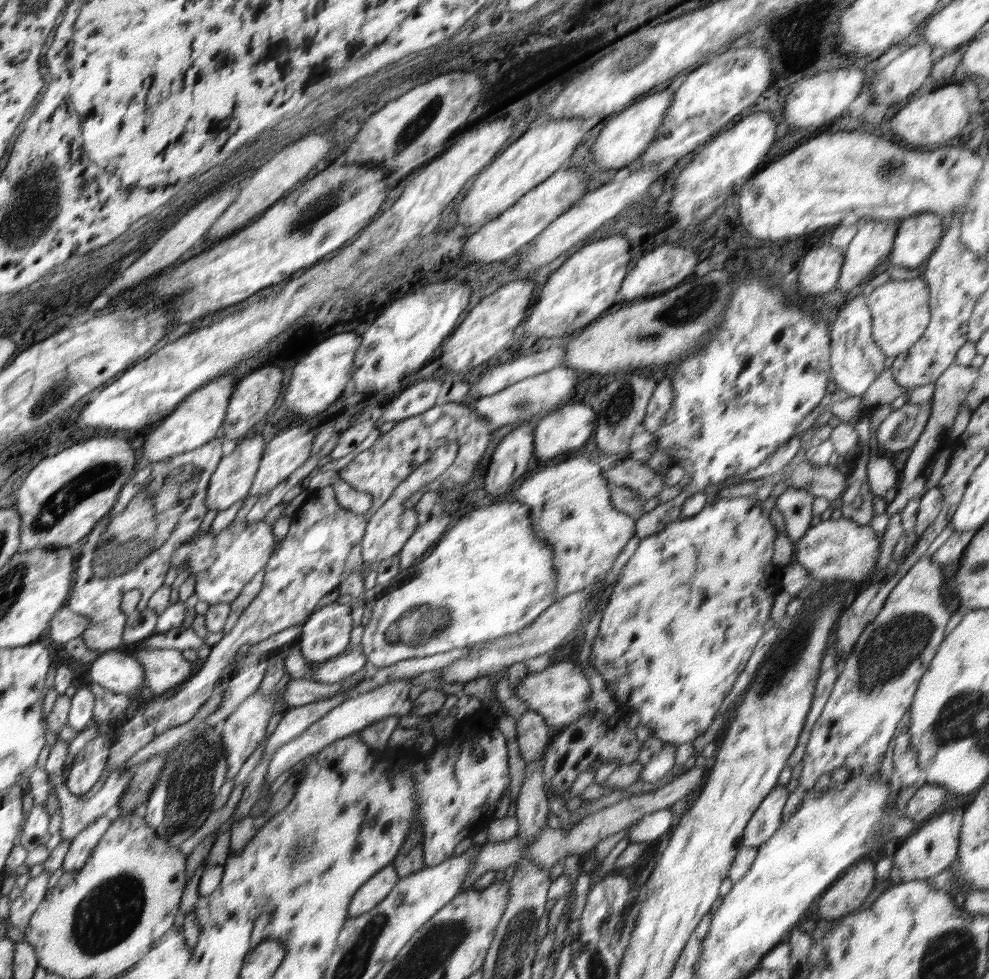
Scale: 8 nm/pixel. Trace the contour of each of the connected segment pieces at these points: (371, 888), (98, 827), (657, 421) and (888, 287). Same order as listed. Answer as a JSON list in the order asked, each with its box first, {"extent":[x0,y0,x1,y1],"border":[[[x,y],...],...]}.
[{"extent":[350,864,399,918],"border":[[[392,864],[385,866],[352,897],[350,916],[354,918],[374,909],[398,883],[399,876],[395,866]]]},{"extent":[61,813,111,873],"border":[[[104,813],[71,840],[68,852],[61,864],[64,873],[76,873],[87,864],[87,860],[95,852],[96,845],[102,840],[103,834],[110,828],[111,822]]]},{"extent":[640,378,674,433],"border":[[[667,378],[662,379],[653,390],[640,429],[650,433],[658,431],[658,429],[662,427],[664,417],[674,400],[673,396],[674,393],[671,380]]]},{"extent":[868,276,929,358],"border":[[[921,276],[910,280],[890,280],[868,295],[871,312],[871,337],[888,358],[895,358],[916,344],[929,325],[929,291]]]}]

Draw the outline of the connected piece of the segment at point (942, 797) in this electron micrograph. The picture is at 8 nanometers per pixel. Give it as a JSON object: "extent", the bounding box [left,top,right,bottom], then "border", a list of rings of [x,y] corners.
{"extent":[904,784,947,822],"border":[[[925,784],[910,798],[905,806],[904,816],[915,822],[922,822],[936,814],[936,810],[946,802],[947,790],[940,785]]]}

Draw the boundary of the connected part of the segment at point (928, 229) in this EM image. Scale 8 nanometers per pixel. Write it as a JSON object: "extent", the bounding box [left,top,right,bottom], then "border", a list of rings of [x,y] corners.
{"extent":[890,212,946,267],"border":[[[930,212],[903,219],[890,251],[890,266],[922,267],[939,245],[946,225],[946,218]]]}

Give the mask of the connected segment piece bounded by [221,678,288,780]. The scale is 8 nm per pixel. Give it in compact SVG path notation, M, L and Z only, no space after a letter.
M288 678L279 682L272 692L261 692L257 690L255 694L243 702L230 717L222 723L221 730L225 738L225 745L223 750L227 751L227 779L232 780L235 778L244 761L258 748L258 744L264 740L266 736L266 728L268 728L270 715L278 710L283 709L280 705L278 697L280 690L284 690L285 682Z

